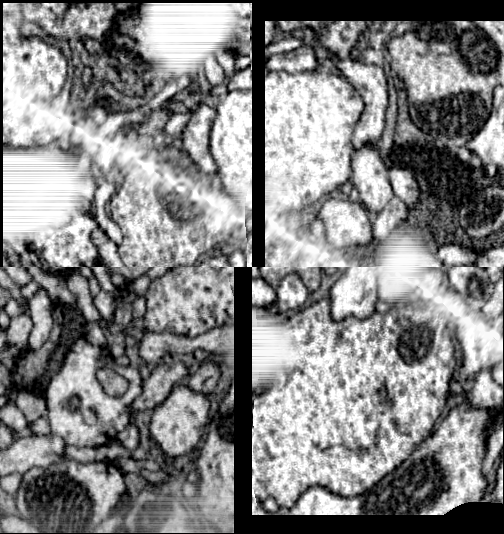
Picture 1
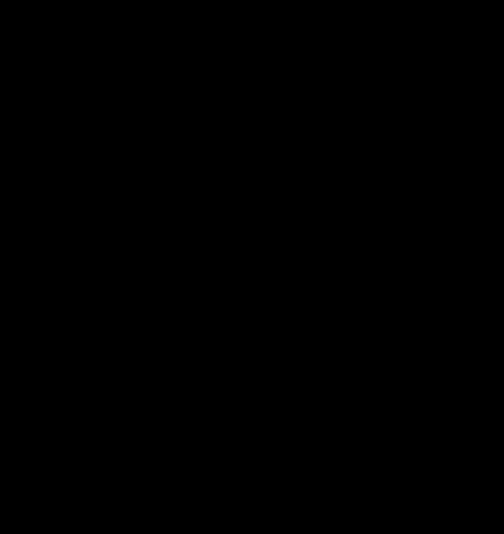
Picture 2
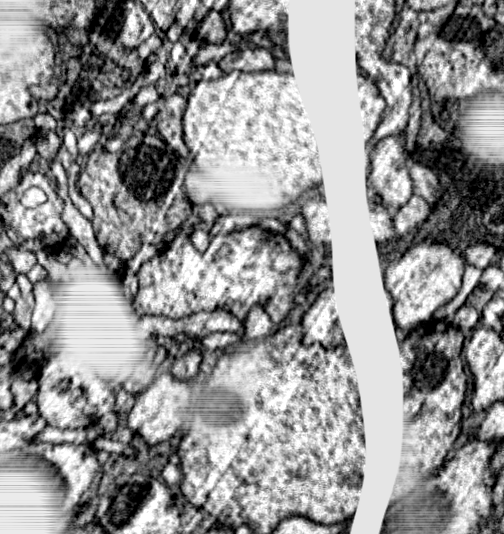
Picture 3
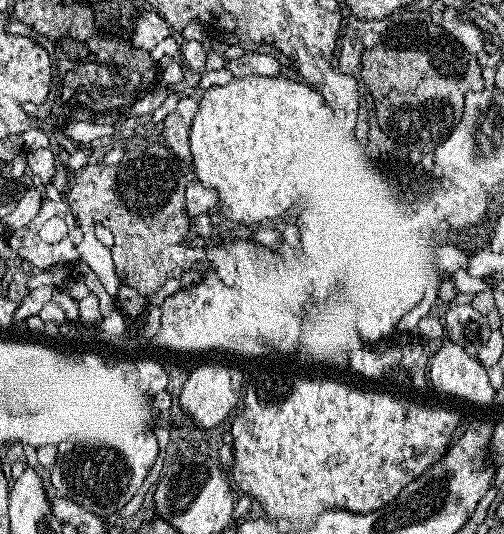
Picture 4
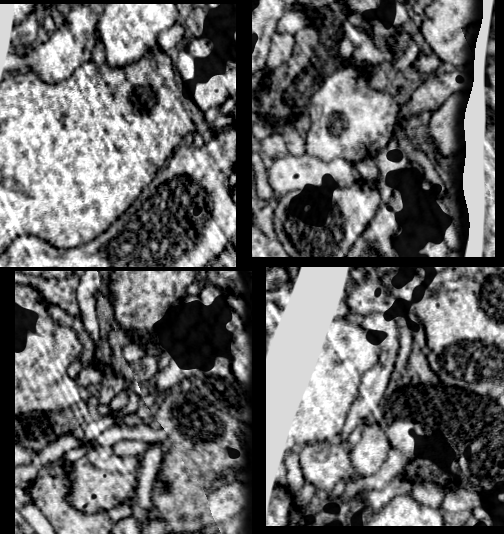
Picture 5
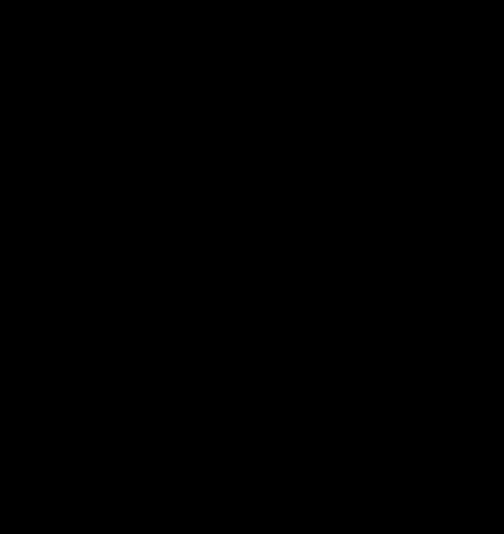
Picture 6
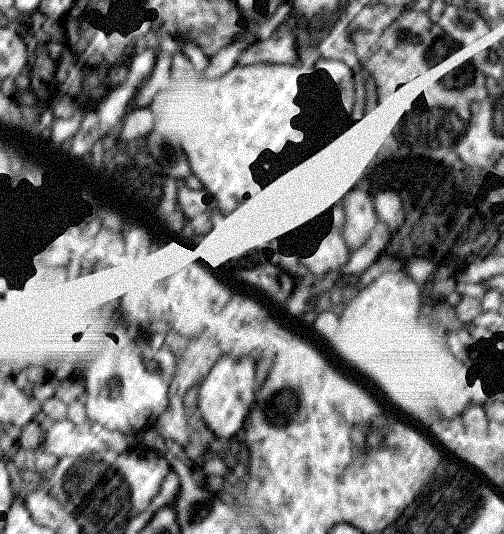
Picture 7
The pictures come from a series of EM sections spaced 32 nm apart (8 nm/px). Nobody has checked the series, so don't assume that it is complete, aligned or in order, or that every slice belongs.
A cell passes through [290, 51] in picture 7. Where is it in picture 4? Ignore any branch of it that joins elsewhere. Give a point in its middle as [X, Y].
[251, 64]

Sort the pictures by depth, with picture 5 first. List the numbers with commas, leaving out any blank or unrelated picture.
5, 7, 1, 3, 4

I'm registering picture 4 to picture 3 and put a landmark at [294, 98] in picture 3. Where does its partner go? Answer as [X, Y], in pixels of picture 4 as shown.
[297, 106]

